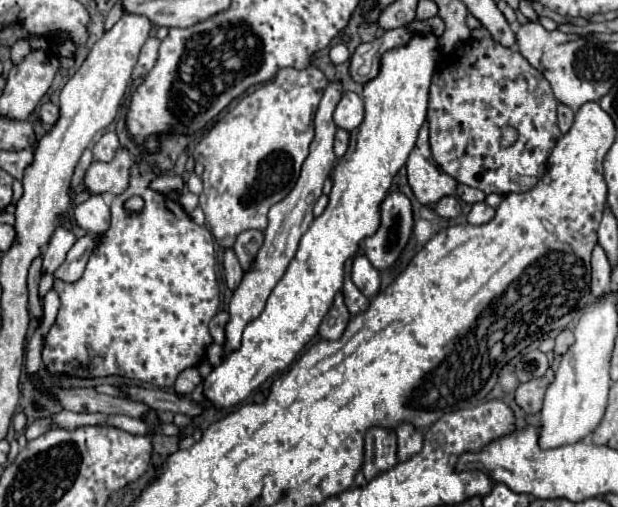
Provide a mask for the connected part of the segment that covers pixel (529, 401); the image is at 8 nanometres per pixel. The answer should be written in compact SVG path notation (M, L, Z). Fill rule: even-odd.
M546 376L544 378L538 378L538 380L530 380L530 382L520 384L518 390L516 390L516 402L518 402L518 406L526 414L540 412L542 398L544 398L544 392L546 392L546 386L548 384L550 384L550 380Z

